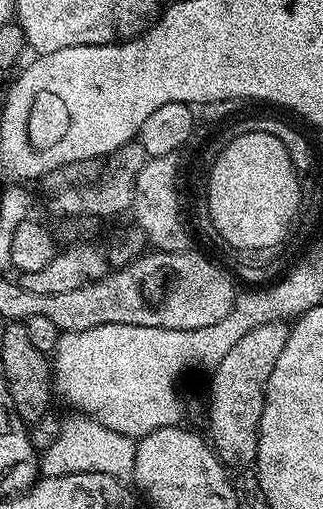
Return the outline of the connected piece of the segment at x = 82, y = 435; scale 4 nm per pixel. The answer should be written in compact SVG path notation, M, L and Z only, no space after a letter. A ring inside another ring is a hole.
M71 414L63 422L58 423L55 439L47 450L42 451L39 459L40 475L45 478L56 478L81 472L101 472L105 476L113 476L121 483L130 483L134 476L136 439L105 428L105 424L86 414Z

